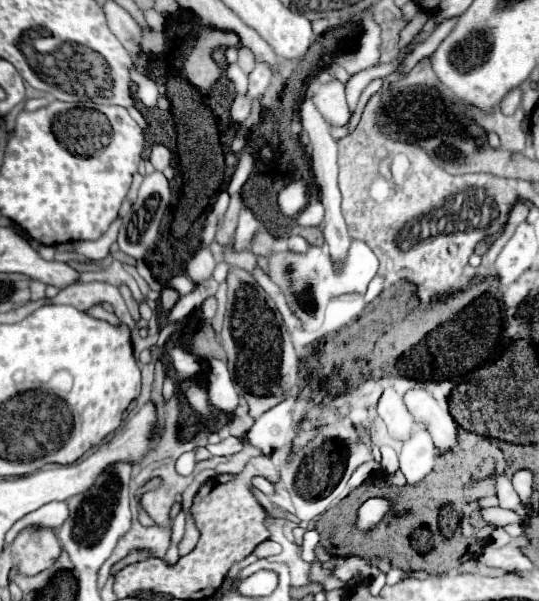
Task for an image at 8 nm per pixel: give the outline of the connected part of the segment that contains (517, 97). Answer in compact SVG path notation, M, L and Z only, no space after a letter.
M515 89L515 91L509 91L509 93L505 95L503 103L501 103L501 111L503 111L505 115L511 115L511 113L515 113L515 109L519 107L519 101L521 101L521 91L519 91L519 89Z

